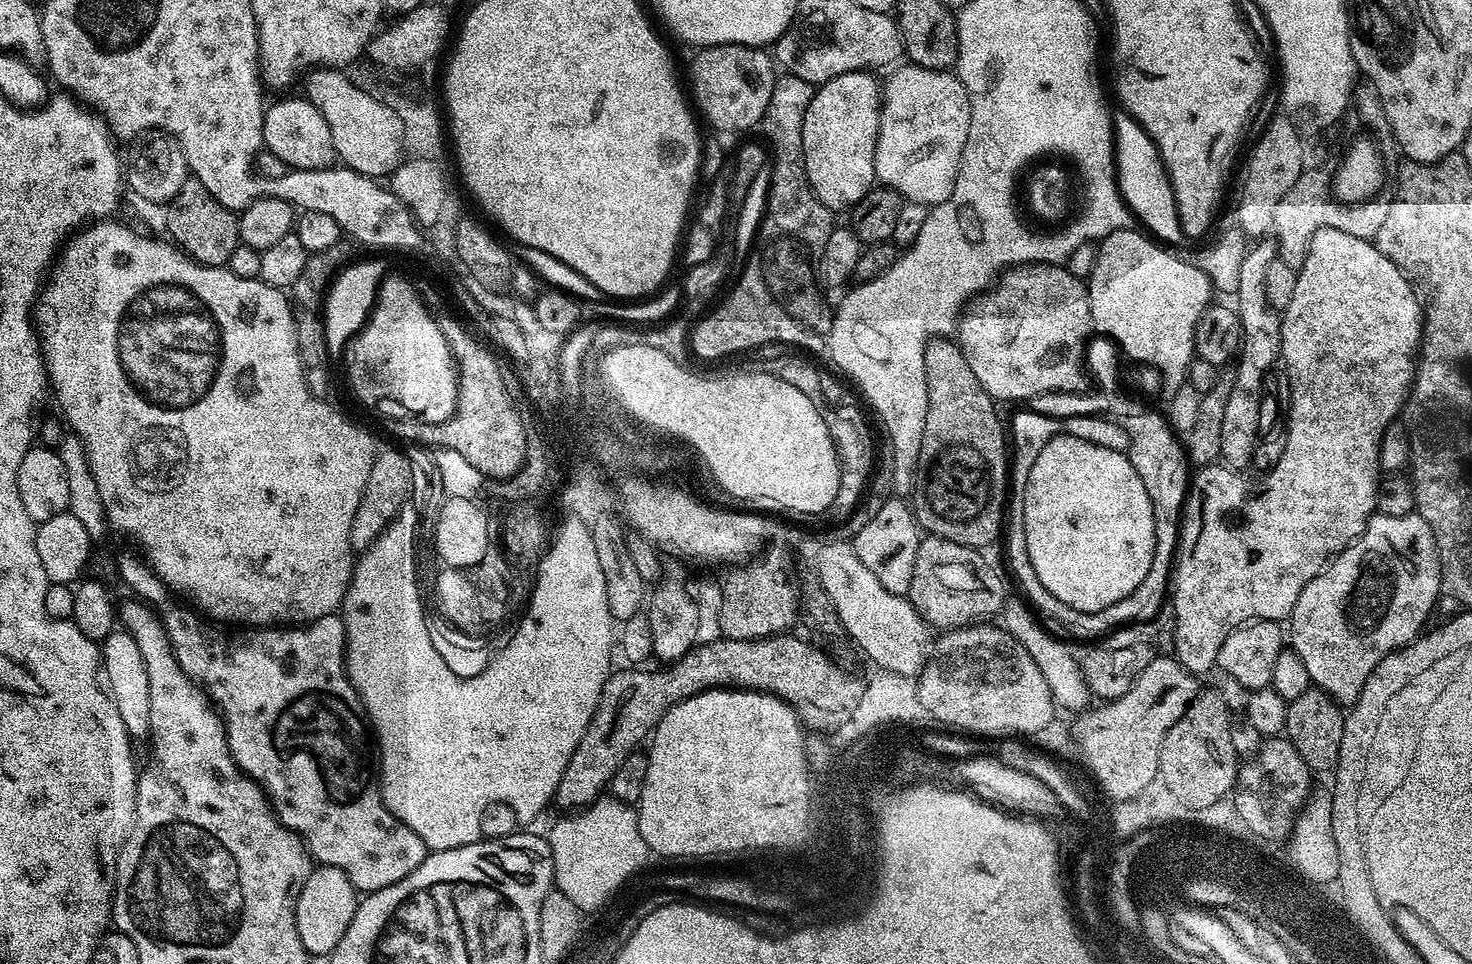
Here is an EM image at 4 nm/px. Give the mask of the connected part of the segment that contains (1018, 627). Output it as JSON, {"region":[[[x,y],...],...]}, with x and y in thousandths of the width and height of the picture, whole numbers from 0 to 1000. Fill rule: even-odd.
{"region":[[[685,621],[683,627],[685,657],[702,683],[705,695],[708,695],[708,703],[711,703],[711,712],[713,712],[715,724],[718,735],[724,734],[726,741],[734,741],[737,738],[739,726],[743,725],[742,717],[736,705],[736,694],[732,680],[730,680],[720,664],[717,664],[708,648],[704,644],[704,639],[693,622]]]}

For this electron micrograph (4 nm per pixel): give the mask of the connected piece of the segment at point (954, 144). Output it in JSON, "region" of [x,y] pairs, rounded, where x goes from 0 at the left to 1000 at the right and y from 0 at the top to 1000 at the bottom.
{"region":[[[619,64],[612,65],[612,71],[609,75],[606,75],[603,79],[603,84],[599,87],[599,107],[598,110],[598,130],[596,131],[596,139],[595,140],[595,155],[594,156],[594,176],[595,177],[595,186],[601,195],[607,196],[611,204],[615,209],[621,212],[629,212],[635,214],[643,210],[643,205],[645,205],[645,201],[649,192],[649,182],[652,178],[652,169],[654,168],[654,156],[658,146],[659,139],[659,118],[660,111],[659,110],[659,102],[656,89],[652,84],[652,80],[644,73],[638,71],[628,71],[626,67]]]}

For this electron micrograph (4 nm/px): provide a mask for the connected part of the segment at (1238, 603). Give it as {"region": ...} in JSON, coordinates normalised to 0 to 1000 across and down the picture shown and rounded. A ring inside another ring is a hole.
{"region":[[[896,237],[895,241],[890,247],[890,255],[887,259],[887,268],[885,272],[885,276],[880,283],[880,291],[879,293],[879,309],[876,309],[876,317],[874,317],[871,322],[870,329],[870,373],[872,382],[875,385],[875,402],[878,406],[878,424],[875,427],[875,457],[872,461],[872,466],[870,469],[870,474],[867,477],[867,482],[864,485],[864,491],[859,498],[859,503],[856,507],[848,506],[846,510],[842,510],[842,494],[842,489],[838,488],[834,483],[818,483],[815,487],[815,490],[809,495],[808,505],[807,506],[807,517],[804,520],[804,534],[802,541],[801,564],[799,565],[799,574],[798,580],[798,592],[795,599],[795,631],[799,634],[799,676],[798,675],[798,684],[801,685],[802,689],[806,697],[812,697],[817,699],[817,697],[824,696],[826,679],[827,674],[830,674],[830,666],[833,666],[833,662],[838,652],[842,651],[843,647],[847,647],[851,643],[865,643],[872,645],[877,640],[879,629],[882,624],[882,620],[885,616],[887,608],[896,595],[897,589],[901,586],[905,578],[917,567],[921,560],[923,560],[925,554],[928,550],[929,540],[932,538],[935,530],[935,516],[939,509],[939,501],[938,502],[938,494],[939,495],[939,487],[938,483],[938,461],[940,457],[940,450],[944,444],[946,443],[948,430],[954,423],[954,418],[956,420],[958,415],[958,408],[961,399],[963,397],[963,391],[963,374],[966,369],[966,354],[969,349],[969,324],[966,318],[965,308],[963,306],[963,300],[961,298],[959,290],[951,281],[951,277],[947,272],[944,272],[944,268],[942,268],[942,263],[939,263],[938,258],[935,256],[932,249],[926,249],[920,243],[914,243],[914,239],[909,239],[908,237]]]}

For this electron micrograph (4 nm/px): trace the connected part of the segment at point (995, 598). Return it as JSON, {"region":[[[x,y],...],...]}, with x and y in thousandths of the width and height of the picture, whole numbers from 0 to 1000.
{"region":[[[628,555],[621,575],[621,595],[616,622],[628,646],[636,654],[646,654],[674,641],[683,627],[682,606],[675,590],[671,589],[666,574],[639,556]]]}

